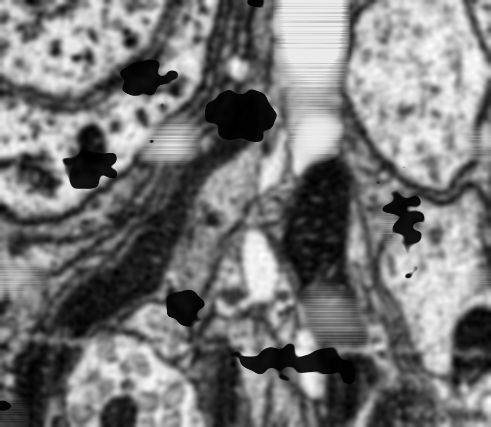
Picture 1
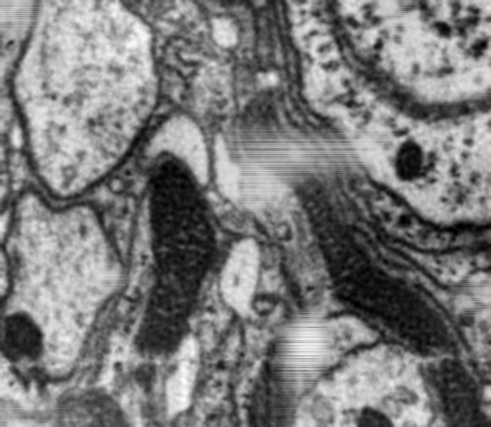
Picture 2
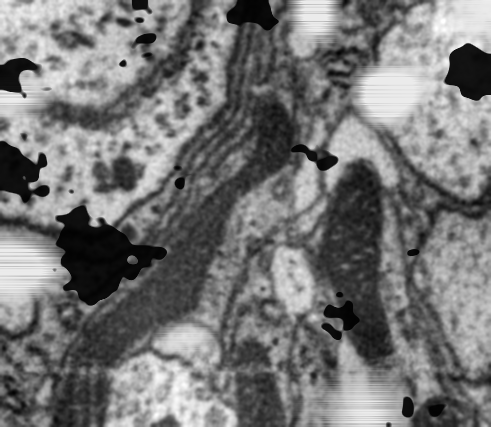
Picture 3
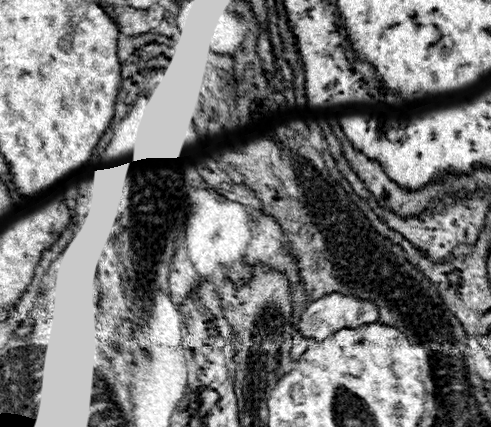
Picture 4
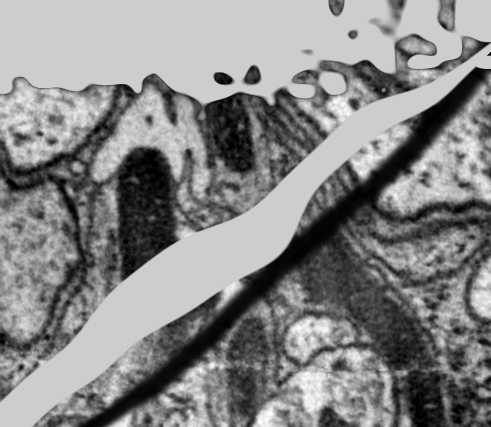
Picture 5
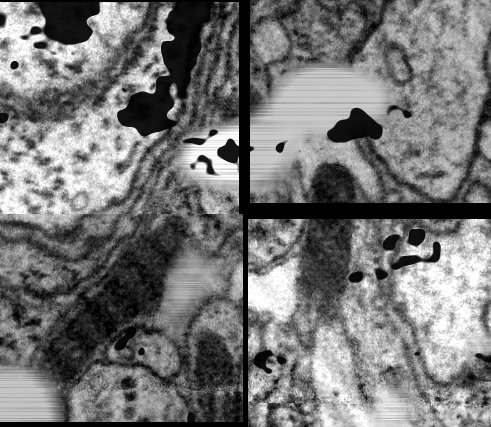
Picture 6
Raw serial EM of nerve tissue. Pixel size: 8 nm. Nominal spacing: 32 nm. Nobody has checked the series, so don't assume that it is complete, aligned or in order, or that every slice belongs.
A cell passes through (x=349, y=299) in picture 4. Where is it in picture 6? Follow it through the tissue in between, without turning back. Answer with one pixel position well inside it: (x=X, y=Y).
(x=154, y=349)

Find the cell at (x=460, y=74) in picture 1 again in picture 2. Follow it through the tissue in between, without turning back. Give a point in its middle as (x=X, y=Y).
(x=87, y=79)

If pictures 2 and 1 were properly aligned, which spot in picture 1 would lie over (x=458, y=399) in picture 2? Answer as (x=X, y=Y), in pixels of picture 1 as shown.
(x=38, y=382)

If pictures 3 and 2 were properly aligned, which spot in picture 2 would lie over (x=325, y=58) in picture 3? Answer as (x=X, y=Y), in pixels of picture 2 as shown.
(x=206, y=47)

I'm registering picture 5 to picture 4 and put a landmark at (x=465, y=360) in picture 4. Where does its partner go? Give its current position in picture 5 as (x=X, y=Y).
(x=434, y=380)

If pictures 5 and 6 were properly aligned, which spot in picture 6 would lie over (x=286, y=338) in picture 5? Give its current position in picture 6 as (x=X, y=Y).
(x=181, y=359)

